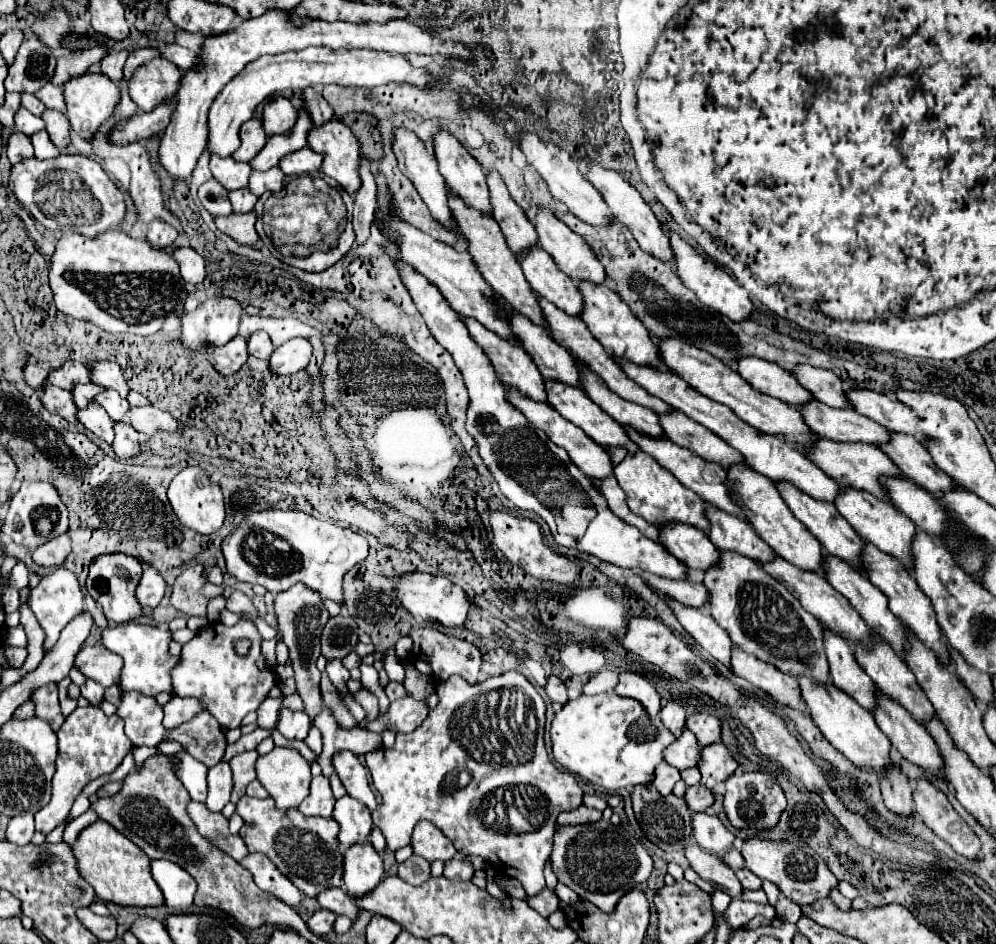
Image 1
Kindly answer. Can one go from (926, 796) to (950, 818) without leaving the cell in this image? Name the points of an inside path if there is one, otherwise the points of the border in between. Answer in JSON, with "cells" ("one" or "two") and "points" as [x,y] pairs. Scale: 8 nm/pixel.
{"cells":"one","points":[[938,808]]}

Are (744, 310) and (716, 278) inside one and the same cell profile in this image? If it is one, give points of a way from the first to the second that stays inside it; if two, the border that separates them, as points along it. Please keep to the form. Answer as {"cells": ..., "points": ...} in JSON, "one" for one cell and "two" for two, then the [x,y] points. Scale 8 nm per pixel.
{"cells":"one","points":[[739,311],[735,290]]}

